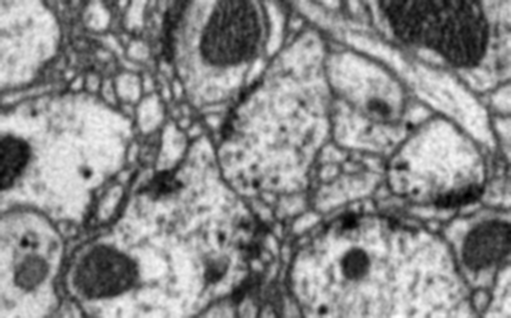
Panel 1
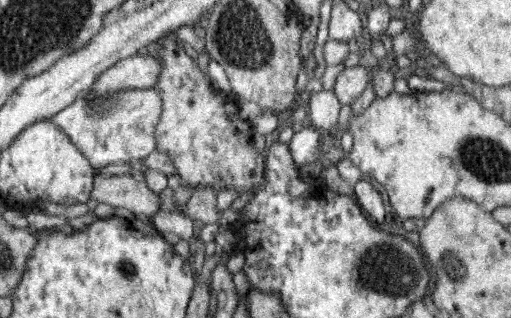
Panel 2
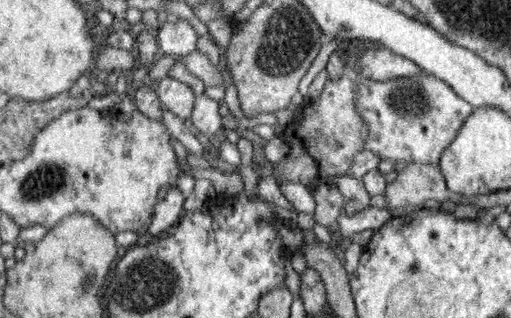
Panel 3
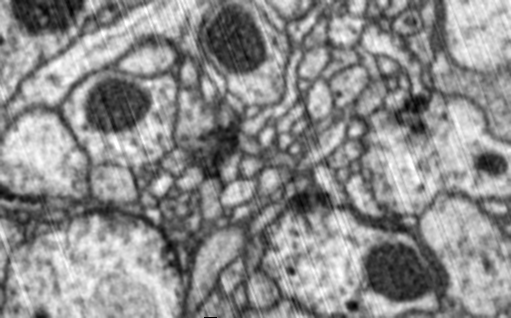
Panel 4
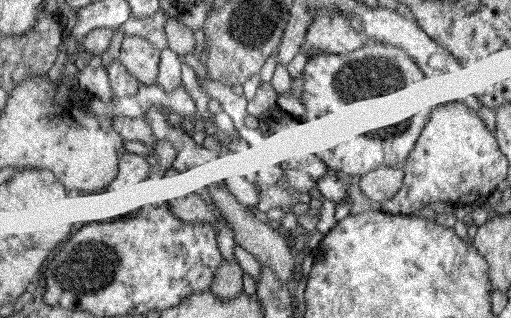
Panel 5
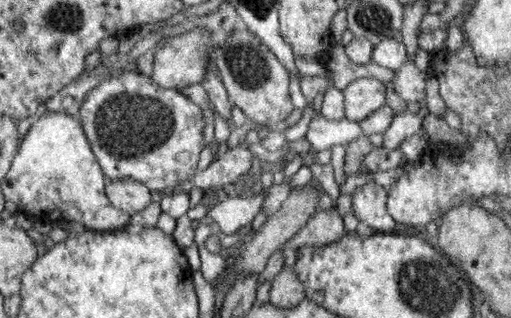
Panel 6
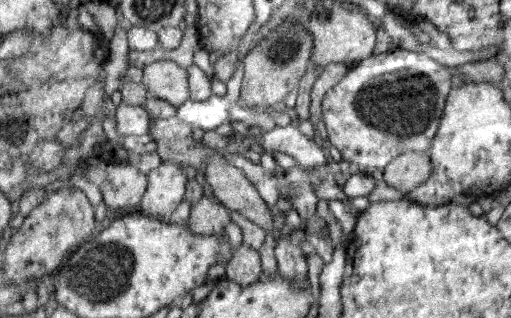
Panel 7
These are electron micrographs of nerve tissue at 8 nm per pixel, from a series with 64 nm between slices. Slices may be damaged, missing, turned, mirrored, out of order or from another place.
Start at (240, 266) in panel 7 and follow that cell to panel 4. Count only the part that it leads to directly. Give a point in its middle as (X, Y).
(262, 292)

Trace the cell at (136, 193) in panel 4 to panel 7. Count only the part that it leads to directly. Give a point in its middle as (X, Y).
(406, 171)

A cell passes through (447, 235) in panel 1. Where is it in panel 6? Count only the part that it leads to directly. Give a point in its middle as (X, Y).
(2, 255)

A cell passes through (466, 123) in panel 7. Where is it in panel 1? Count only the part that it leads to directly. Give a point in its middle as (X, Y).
(438, 164)

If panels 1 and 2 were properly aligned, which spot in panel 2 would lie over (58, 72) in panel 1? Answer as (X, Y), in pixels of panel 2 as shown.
(420, 68)

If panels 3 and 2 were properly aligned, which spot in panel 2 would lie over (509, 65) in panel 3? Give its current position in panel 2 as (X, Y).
(16, 74)

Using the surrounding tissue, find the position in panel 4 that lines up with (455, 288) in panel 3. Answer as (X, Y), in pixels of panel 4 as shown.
(84, 293)

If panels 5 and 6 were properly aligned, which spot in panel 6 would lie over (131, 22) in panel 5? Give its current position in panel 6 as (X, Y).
(373, 67)

